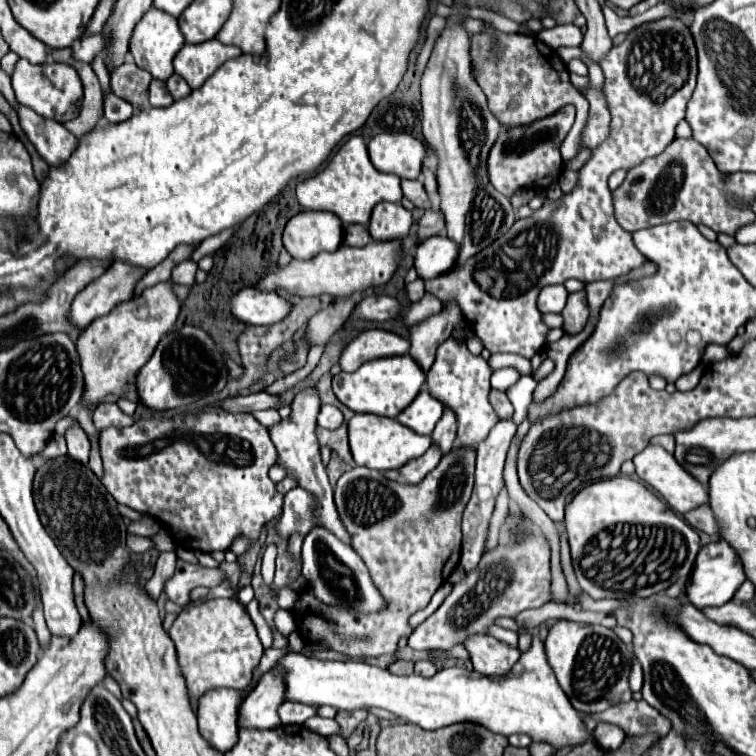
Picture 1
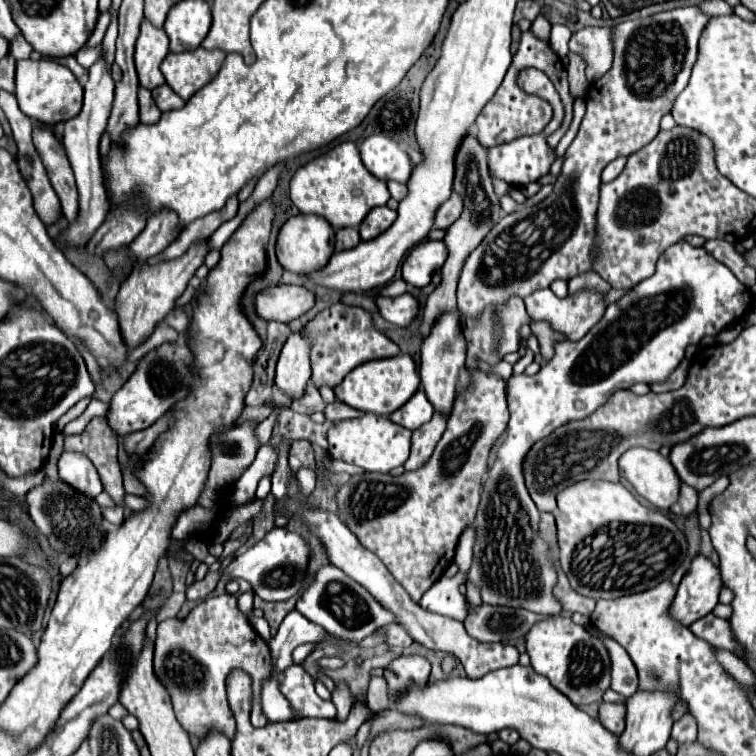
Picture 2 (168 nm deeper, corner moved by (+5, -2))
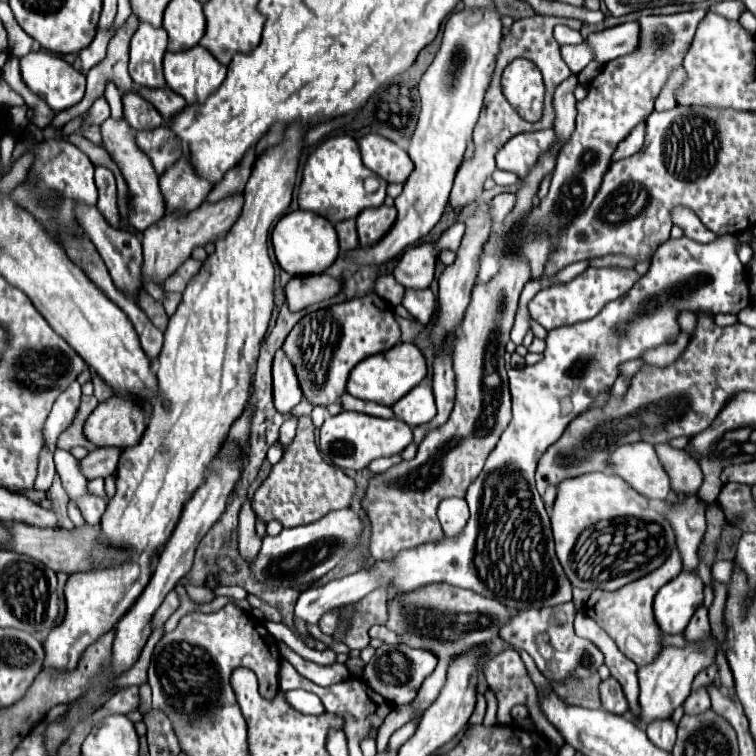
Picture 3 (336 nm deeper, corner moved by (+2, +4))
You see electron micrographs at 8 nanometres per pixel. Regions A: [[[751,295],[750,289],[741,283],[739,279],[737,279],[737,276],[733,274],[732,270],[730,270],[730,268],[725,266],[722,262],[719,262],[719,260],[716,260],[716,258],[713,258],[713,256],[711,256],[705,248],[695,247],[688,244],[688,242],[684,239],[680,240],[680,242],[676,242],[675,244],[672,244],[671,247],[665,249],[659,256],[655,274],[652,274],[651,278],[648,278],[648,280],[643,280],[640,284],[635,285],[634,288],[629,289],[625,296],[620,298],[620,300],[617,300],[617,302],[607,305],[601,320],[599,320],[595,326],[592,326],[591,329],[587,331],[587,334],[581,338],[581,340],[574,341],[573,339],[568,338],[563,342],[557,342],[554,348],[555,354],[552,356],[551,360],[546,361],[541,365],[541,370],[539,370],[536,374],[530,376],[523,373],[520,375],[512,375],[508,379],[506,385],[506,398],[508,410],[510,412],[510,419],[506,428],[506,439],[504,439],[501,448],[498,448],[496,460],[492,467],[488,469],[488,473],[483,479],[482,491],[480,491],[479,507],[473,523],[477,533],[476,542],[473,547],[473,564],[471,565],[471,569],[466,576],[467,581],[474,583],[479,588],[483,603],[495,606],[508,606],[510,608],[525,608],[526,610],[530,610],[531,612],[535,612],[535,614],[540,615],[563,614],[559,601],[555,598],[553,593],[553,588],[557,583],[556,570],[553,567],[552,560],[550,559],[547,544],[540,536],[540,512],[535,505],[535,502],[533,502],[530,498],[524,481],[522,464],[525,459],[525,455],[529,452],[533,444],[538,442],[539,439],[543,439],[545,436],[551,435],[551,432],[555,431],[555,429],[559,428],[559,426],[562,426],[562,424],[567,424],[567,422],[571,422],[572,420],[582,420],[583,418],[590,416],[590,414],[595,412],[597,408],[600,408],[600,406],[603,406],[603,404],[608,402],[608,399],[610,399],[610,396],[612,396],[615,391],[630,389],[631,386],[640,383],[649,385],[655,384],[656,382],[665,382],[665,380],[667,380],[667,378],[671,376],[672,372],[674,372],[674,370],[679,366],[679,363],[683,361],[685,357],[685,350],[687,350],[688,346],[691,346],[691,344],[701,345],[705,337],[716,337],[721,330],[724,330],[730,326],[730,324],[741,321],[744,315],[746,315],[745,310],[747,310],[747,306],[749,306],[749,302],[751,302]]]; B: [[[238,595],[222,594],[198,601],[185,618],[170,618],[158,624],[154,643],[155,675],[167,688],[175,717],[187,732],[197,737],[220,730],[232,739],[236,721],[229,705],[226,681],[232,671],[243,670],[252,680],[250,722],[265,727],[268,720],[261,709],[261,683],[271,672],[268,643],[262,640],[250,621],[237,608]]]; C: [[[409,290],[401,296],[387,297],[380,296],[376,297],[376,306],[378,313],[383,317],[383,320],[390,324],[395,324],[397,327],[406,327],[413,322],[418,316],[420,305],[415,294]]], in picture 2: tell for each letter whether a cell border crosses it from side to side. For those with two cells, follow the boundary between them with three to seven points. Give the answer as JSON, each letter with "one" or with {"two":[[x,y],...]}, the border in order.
{"A":"one","B":"one","C":"one"}

